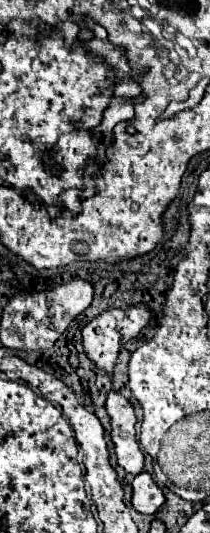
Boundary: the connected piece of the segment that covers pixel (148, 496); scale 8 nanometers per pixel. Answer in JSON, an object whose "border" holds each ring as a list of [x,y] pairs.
{"border":[[[145,471],[133,479],[131,487],[133,487],[131,505],[135,507],[135,511],[139,511],[143,515],[155,515],[161,509],[161,505],[165,503],[163,491],[155,485],[151,475]]]}

